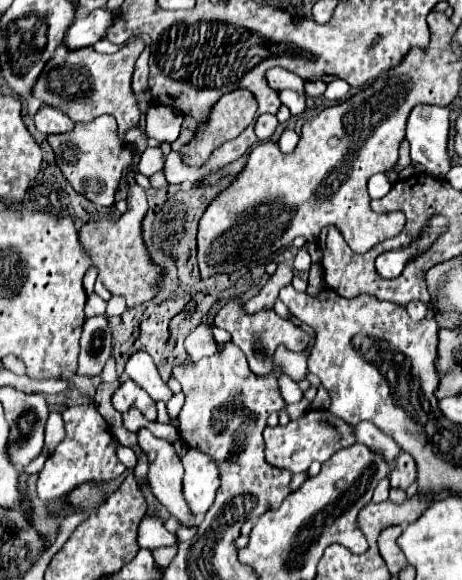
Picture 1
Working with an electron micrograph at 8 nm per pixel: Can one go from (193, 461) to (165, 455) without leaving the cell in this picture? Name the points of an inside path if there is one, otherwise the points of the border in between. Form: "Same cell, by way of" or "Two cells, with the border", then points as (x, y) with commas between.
Two cells, with the border (181, 458), (183, 468), (185, 469), (183, 476), (184, 497), (186, 498), (186, 503), (190, 506), (190, 510), (196, 516)

